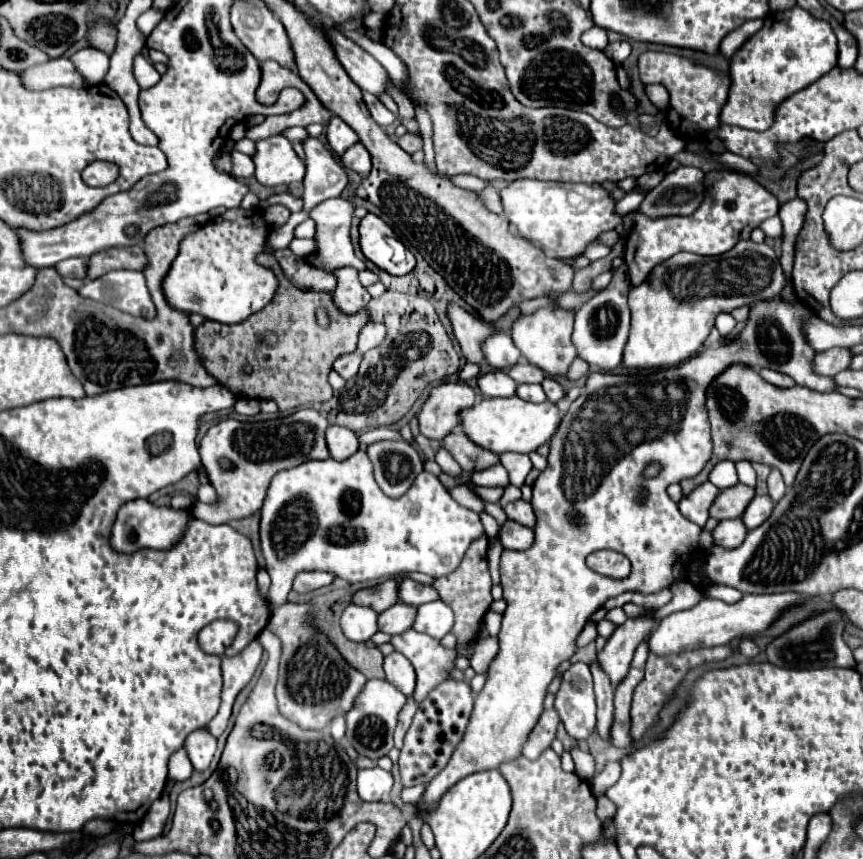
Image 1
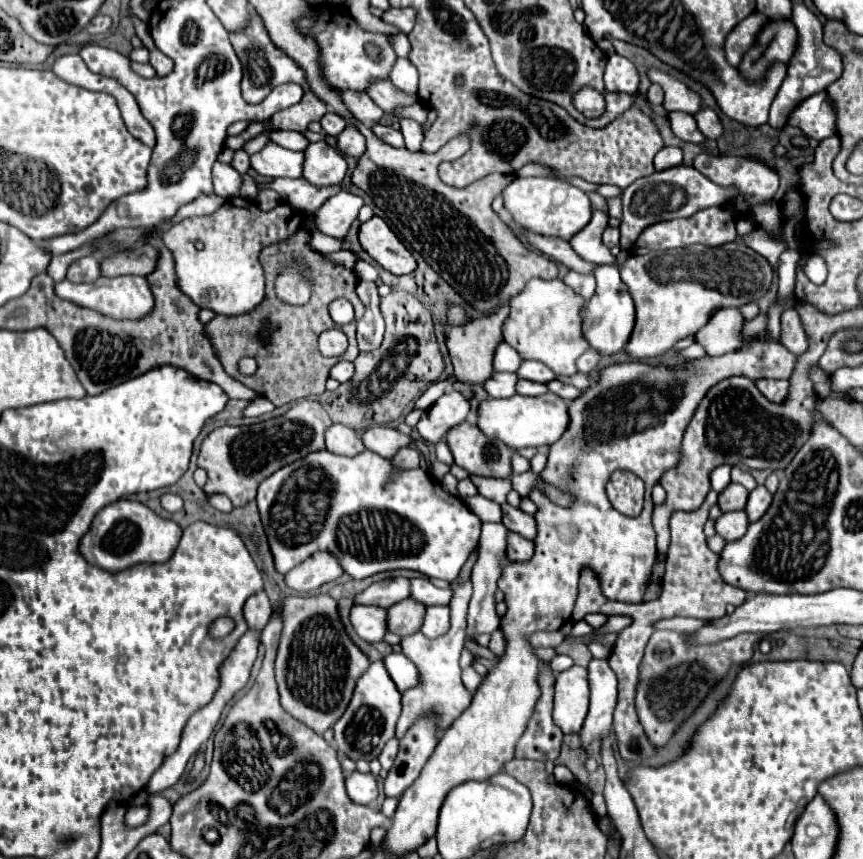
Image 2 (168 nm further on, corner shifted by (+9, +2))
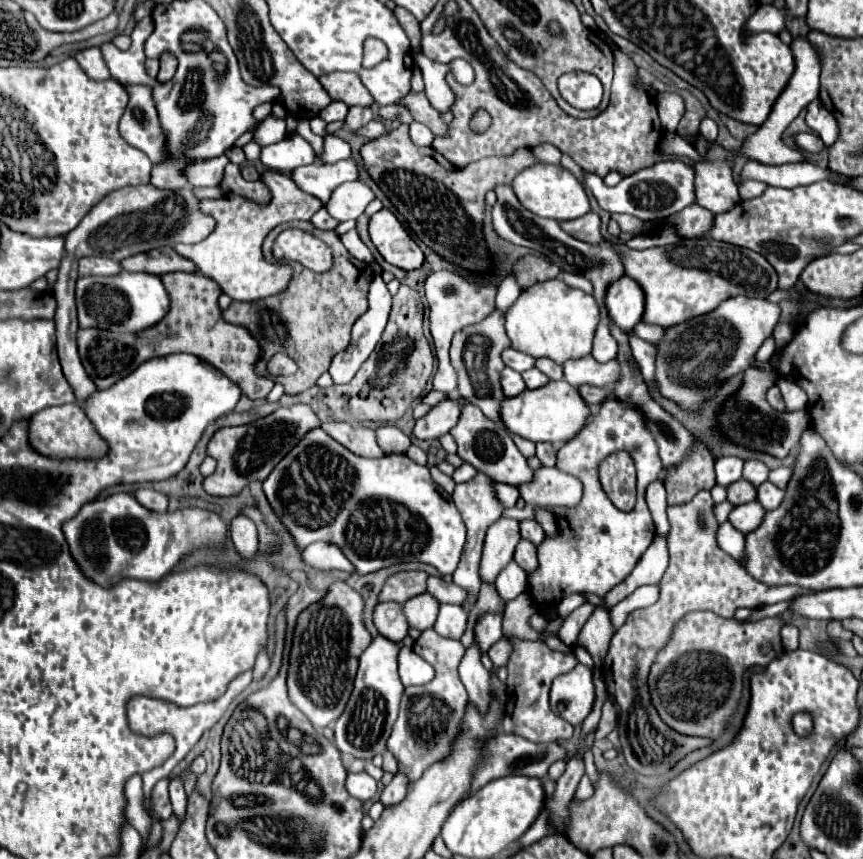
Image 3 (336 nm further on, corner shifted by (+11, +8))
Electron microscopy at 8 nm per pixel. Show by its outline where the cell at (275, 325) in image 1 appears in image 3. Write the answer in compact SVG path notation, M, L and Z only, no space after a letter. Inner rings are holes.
M285 222L285 224L279 224L277 228L273 228L263 242L263 254L269 262L273 260L273 256L271 256L273 240L287 228L309 230L311 234L315 234L317 238L327 242L335 254L333 270L329 270L325 274L315 274L297 264L295 278L291 280L287 290L277 296L263 298L263 332L261 332L261 318L259 318L261 300L231 302L231 306L223 312L223 318L231 324L245 326L251 332L251 336L259 342L261 350L263 350L263 358L259 360L257 370L265 372L269 358L277 352L285 352L291 356L297 362L299 370L297 370L297 374L293 374L289 378L281 378L281 384L285 386L287 394L299 394L299 392L311 388L315 384L315 380L323 372L327 372L333 356L349 346L351 326L361 314L367 312L367 306L369 306L367 292L369 292L369 284L373 280L373 270L367 262L359 262L359 260L355 262L355 258L341 244L341 238L337 232L317 230L311 222Z

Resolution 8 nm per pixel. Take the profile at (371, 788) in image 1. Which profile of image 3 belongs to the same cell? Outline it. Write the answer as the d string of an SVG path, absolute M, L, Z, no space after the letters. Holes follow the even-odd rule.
M367 772L349 774L347 776L347 790L351 796L359 798L361 802L367 802L377 794L377 782Z

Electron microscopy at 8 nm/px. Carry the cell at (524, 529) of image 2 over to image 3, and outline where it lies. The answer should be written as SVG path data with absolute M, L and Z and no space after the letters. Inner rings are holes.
M523 520L521 522L521 536L527 538L535 546L539 546L545 540L545 532L535 520Z

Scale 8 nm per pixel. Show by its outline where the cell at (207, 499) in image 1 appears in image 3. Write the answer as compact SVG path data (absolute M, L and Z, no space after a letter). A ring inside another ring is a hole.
M235 516L231 522L231 540L237 554L245 560L253 560L257 554L257 530L249 518Z

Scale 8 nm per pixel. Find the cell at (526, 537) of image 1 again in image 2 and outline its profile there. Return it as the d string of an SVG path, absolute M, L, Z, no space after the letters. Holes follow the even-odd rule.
M515 532L507 534L507 560L529 560L533 556L533 542L517 536Z

